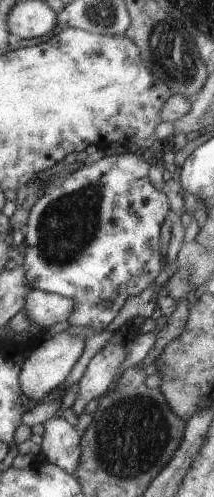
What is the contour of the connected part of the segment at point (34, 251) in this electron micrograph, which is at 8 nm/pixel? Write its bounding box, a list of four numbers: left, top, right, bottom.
[22,150,169,330]

